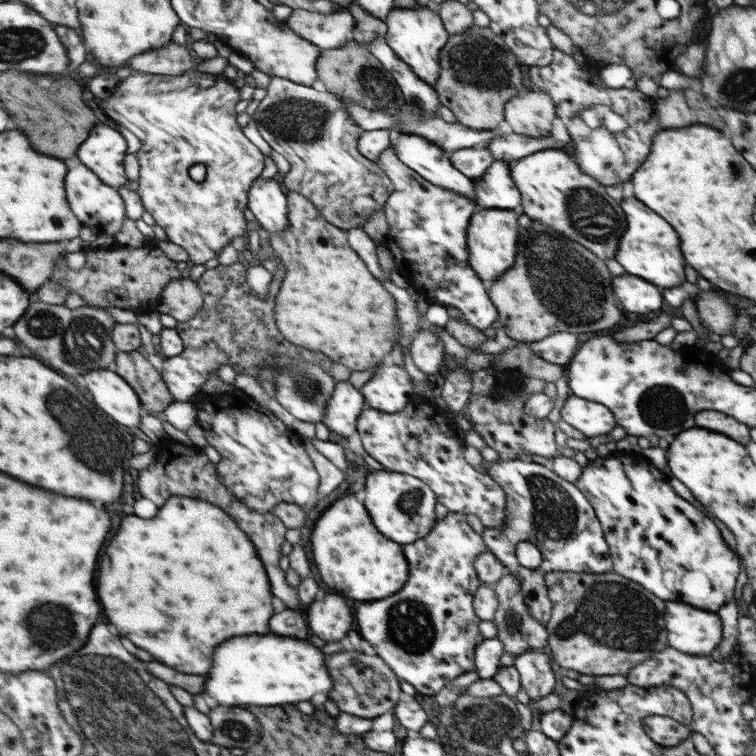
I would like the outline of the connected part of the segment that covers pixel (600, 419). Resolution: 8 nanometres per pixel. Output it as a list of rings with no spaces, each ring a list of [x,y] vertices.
[[[569,393],[559,410],[560,419],[585,437],[601,436],[617,426],[614,414],[606,405],[586,401]]]

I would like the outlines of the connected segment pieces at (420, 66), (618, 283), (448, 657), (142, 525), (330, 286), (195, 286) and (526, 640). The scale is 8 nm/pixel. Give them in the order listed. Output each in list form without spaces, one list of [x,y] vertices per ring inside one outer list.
[[[416,5],[416,8],[401,8],[393,7],[391,12],[386,14],[384,20],[387,31],[385,31],[385,42],[387,46],[393,50],[395,56],[399,58],[419,80],[423,81],[425,85],[433,87],[436,84],[437,74],[441,74],[441,64],[437,64],[437,54],[441,54],[443,44],[447,42],[447,31],[443,30],[441,22],[435,5]]]
[[[623,274],[615,278],[614,284],[615,298],[619,300],[619,304],[623,304],[623,310],[633,314],[651,314],[661,308],[661,290],[651,286],[649,282]]]
[[[447,511],[445,517],[435,521],[430,534],[401,548],[403,556],[407,556],[408,573],[401,590],[387,596],[387,600],[363,602],[355,608],[356,631],[361,638],[372,646],[395,677],[407,682],[417,693],[432,696],[460,675],[475,670],[475,647],[483,641],[483,636],[472,608],[473,593],[481,585],[473,564],[483,550],[481,536],[469,528],[465,515]]]
[[[174,496],[151,520],[127,516],[115,540],[107,546],[99,568],[103,568],[99,570],[99,598],[111,624],[135,646],[153,654],[157,662],[167,662],[179,672],[207,674],[217,644],[231,636],[269,632],[267,620],[273,616],[271,594],[250,537],[239,530],[225,510],[211,502]]]
[[[287,192],[287,227],[269,234],[269,244],[285,266],[281,288],[274,300],[274,323],[285,340],[325,352],[327,358],[349,370],[367,370],[393,346],[395,302],[381,281],[365,270],[361,259],[347,246],[341,229],[326,221],[300,195]]]
[[[190,277],[171,281],[163,291],[163,303],[157,309],[178,322],[189,322],[204,305],[204,292],[198,281]]]
[[[507,574],[498,583],[491,586],[491,590],[495,592],[497,607],[490,622],[497,628],[496,637],[503,644],[503,652],[515,657],[527,652],[527,650],[543,648],[546,645],[549,633],[545,627],[539,625],[539,622],[530,616],[529,609],[527,609],[525,604],[526,598],[522,594],[521,585],[518,584],[518,581]]]

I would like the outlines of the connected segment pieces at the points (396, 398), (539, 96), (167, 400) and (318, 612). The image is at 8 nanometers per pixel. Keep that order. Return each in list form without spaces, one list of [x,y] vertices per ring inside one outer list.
[[[379,365],[371,378],[360,388],[362,395],[365,397],[366,404],[370,408],[389,414],[401,411],[403,406],[405,406],[405,402],[407,402],[407,396],[413,392],[409,376],[399,366]]]
[[[529,89],[507,104],[505,120],[514,134],[533,139],[549,137],[554,103],[545,94]]]
[[[140,349],[133,352],[118,351],[116,369],[138,392],[144,412],[163,414],[167,405],[175,402],[164,375],[155,370],[147,355]]]
[[[325,596],[313,602],[307,612],[307,626],[311,634],[325,642],[337,642],[351,628],[351,614],[339,596]]]

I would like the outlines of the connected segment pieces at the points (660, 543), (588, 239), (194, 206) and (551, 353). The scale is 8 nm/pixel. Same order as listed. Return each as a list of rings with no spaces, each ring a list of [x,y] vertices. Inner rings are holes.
[[[616,452],[603,457],[596,456],[582,467],[574,485],[594,508],[613,559],[613,573],[634,581],[664,602],[682,602],[715,613],[724,604],[736,604],[741,588],[739,576],[743,576],[738,553],[731,548],[731,544],[727,544],[723,528],[719,528],[719,524],[715,524],[715,520],[711,520],[711,516],[707,516],[699,504],[691,504],[691,500],[684,500],[679,492],[675,492],[675,488],[671,488],[671,480],[667,480],[667,472],[663,471],[663,467],[657,468],[641,453]]]
[[[564,148],[541,149],[509,164],[509,178],[513,180],[515,188],[519,190],[523,214],[527,215],[530,220],[537,220],[543,226],[549,226],[551,230],[555,230],[563,236],[569,236],[569,240],[575,240],[577,244],[591,248],[591,252],[595,252],[595,256],[613,258],[613,252],[618,250],[619,236],[625,230],[626,216],[621,212],[622,208],[619,208],[619,204],[605,194],[605,186],[581,172],[578,164],[573,162],[573,158],[561,150]]]
[[[194,68],[185,72],[183,75],[176,76],[161,76],[161,74],[144,74],[140,71],[133,70],[132,76],[127,77],[125,80],[117,84],[115,90],[115,98],[111,96],[107,102],[105,102],[105,112],[117,121],[118,124],[129,128],[139,139],[143,142],[143,148],[139,152],[136,152],[136,158],[139,162],[139,180],[138,180],[138,193],[142,199],[146,212],[149,212],[156,224],[163,228],[167,234],[169,241],[181,246],[189,254],[189,264],[205,264],[207,260],[213,260],[224,246],[229,244],[231,238],[235,236],[243,237],[245,234],[245,218],[243,218],[243,210],[245,210],[245,196],[248,196],[251,183],[255,178],[259,176],[261,168],[263,168],[263,156],[261,152],[257,150],[255,146],[243,134],[241,134],[241,128],[237,126],[235,122],[235,104],[237,104],[237,90],[225,82],[226,78],[223,75],[205,74],[205,72],[197,72]],[[195,164],[204,164],[206,167],[205,178],[197,182],[191,178],[189,170],[191,166]]]
[[[554,332],[542,340],[531,342],[529,351],[548,363],[566,366],[580,345],[577,334]]]

